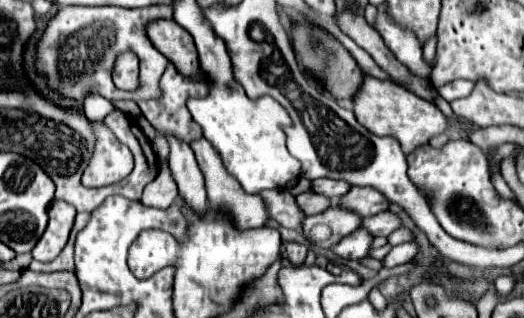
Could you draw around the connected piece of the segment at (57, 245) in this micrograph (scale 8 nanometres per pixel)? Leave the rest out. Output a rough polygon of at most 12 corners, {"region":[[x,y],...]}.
{"region":[[64,201],[50,205],[50,221],[32,249],[48,263],[64,249],[76,211]]}

